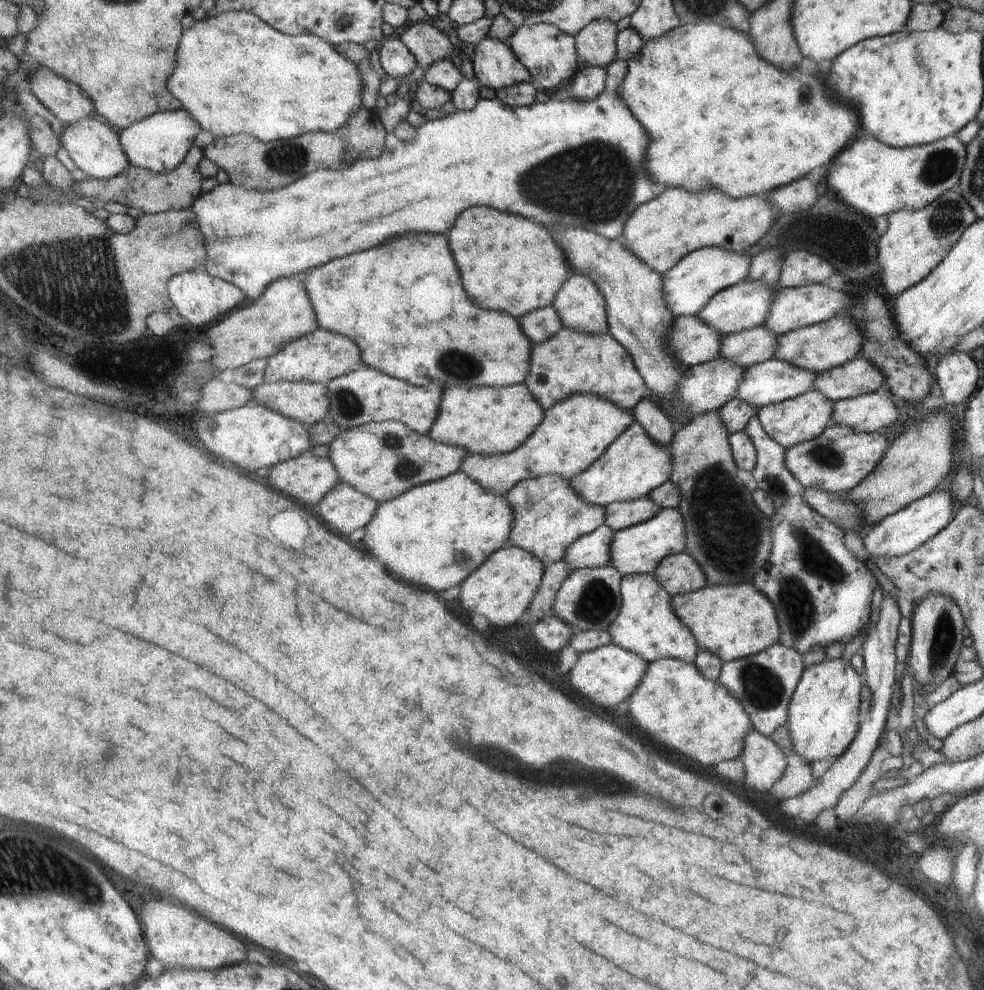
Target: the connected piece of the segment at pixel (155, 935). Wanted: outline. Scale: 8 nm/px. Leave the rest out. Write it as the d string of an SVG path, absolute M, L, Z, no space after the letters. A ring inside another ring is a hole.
M153 900L143 910L143 932L147 932L147 944L151 944L151 956L158 960L166 970L175 970L175 966L187 970L215 970L231 964L241 964L247 960L245 944L217 928L213 922L203 920L203 916L191 912L185 906Z

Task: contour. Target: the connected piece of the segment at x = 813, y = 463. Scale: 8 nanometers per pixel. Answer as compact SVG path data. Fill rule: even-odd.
M829 424L819 436L787 448L783 454L783 464L801 486L826 493L845 493L869 475L887 447L883 432L863 434L849 427Z

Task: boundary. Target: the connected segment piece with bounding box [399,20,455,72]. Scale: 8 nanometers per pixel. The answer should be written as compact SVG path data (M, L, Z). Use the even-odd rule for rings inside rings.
M423 20L406 26L399 37L416 56L424 72L437 60L451 60L455 50L449 36Z

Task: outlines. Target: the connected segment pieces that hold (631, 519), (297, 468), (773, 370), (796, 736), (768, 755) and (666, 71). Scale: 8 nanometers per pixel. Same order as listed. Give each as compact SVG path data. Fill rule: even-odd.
M649 497L629 502L614 502L605 507L605 525L615 532L647 522L655 518L664 508Z
M310 453L283 461L270 469L267 478L271 484L305 504L318 504L340 483L333 462Z
M769 358L765 362L754 364L743 369L743 380L735 392L735 400L747 402L754 407L767 406L784 400L795 398L795 396L806 393L813 384L816 374L795 368L783 360Z
M841 657L823 659L823 662L803 669L789 700L785 722L793 754L809 764L843 754L857 734L857 708L862 680L863 677L856 674L851 664Z
M747 732L743 740L742 755L743 784L757 792L767 792L783 774L786 755L769 737L755 732Z
M713 23L681 24L673 32L669 32L661 38L648 40L637 56L628 60L628 74L621 86L621 98L625 100L627 108L633 112L643 124L643 128L649 132L649 136L655 136L651 140L651 154L647 152L647 164L645 170L653 182L659 182L664 189L685 188L689 192L705 192L705 190L719 190L721 194L734 198L747 198L750 196L764 195L780 186L785 186L798 178L805 177L809 170L817 166L828 165L832 158L841 152L851 136L860 130L859 116L850 104L840 101L827 92L824 82L819 80L821 74L807 76L803 72L793 70L779 70L775 66L769 66L755 54L754 44L743 32L735 32L731 28L723 28L722 25Z

